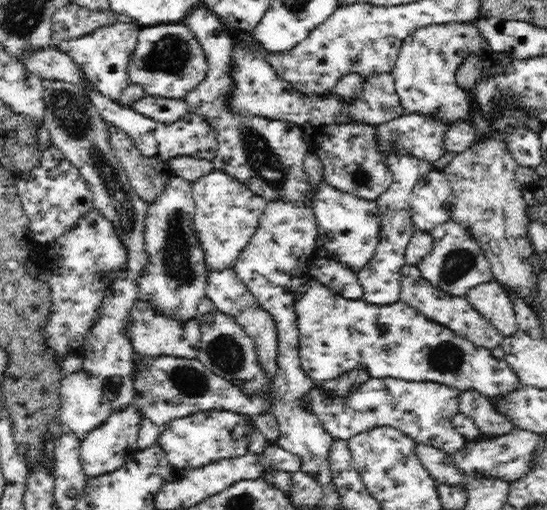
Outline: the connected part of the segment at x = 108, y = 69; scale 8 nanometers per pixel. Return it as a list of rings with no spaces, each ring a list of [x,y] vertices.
[[[134,22],[111,23],[103,27],[97,27],[93,33],[82,35],[77,39],[70,39],[55,42],[53,39],[48,45],[49,48],[56,48],[66,53],[79,66],[88,81],[94,85],[103,95],[115,102],[119,102],[119,97],[123,89],[129,86],[129,67],[130,56],[133,55],[138,41],[138,33],[141,26]]]

